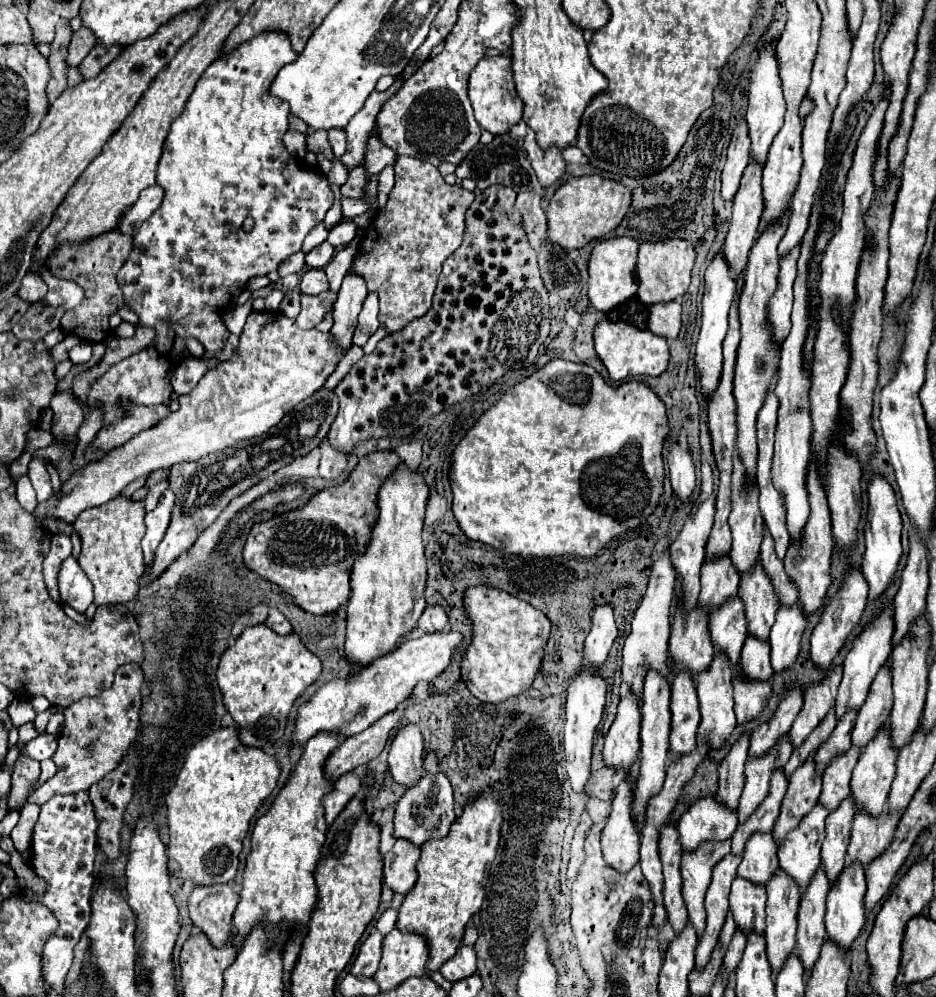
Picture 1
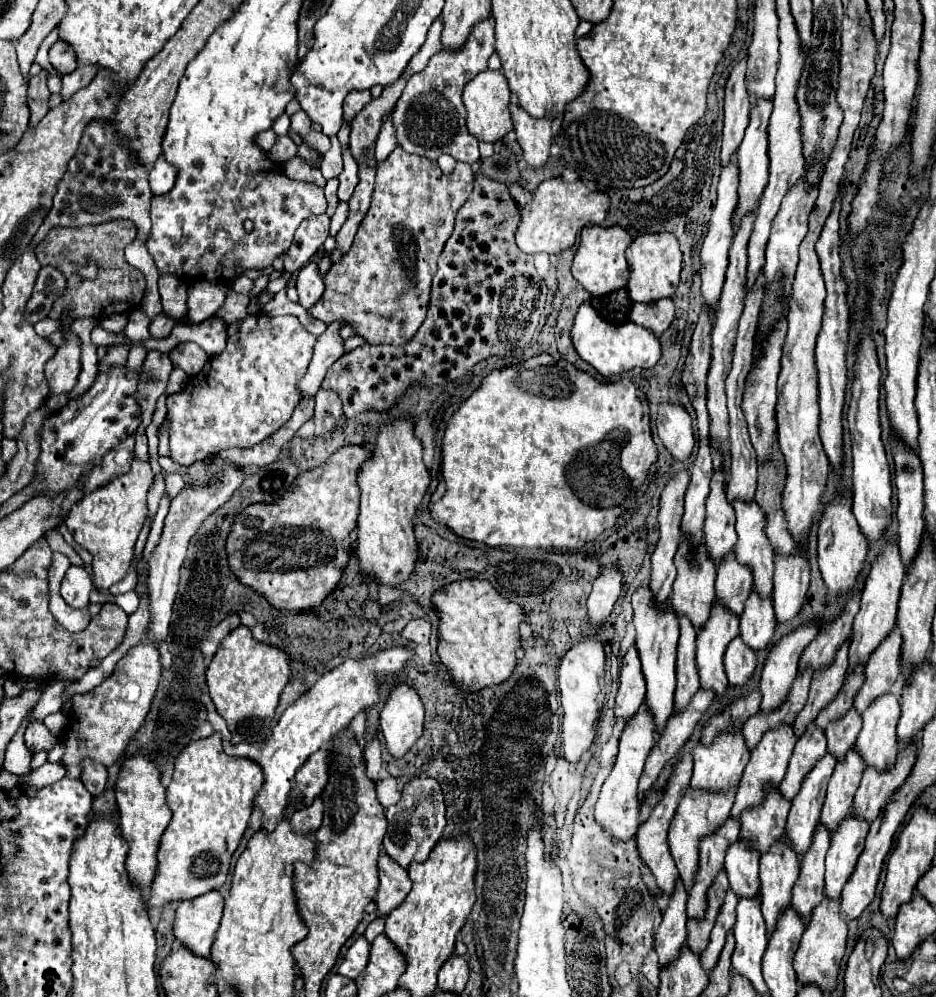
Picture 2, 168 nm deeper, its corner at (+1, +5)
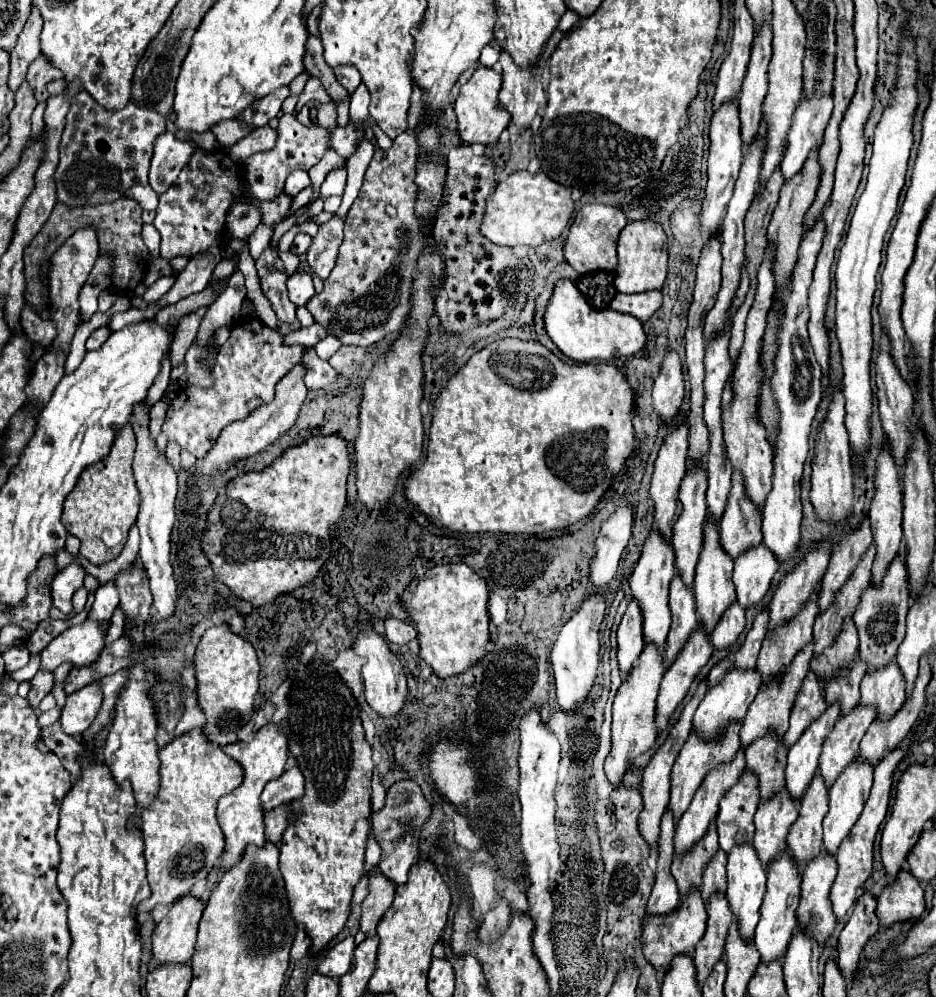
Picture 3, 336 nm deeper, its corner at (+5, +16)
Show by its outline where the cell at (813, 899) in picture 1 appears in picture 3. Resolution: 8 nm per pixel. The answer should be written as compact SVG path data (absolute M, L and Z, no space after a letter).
M815 772L809 788L799 800L799 816L787 834L789 852L803 866L821 852L821 822L827 814L827 792L821 774Z

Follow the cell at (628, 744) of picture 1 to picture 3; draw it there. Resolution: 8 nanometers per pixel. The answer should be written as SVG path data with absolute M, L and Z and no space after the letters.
M633 598L629 600L623 620L619 624L617 642L619 642L619 650L617 650L619 668L623 674L627 674L635 666L643 650L643 616L641 616L641 608L637 600Z

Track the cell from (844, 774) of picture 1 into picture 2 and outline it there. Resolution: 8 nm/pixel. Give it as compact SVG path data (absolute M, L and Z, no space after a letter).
M851 709L847 713L847 717L843 717L837 723L833 723L833 725L827 727L827 733L825 733L827 741L829 741L827 753L831 751L831 755L839 763L843 763L847 751L855 745L859 731L861 731L861 715L855 709Z

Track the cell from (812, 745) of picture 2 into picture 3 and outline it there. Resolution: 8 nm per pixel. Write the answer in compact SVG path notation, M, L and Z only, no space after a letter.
M809 670L799 688L799 696L795 698L795 704L791 708L789 730L783 736L785 744L787 746L795 744L795 738L799 738L803 734L803 728L807 728L807 724L811 724L811 720L819 718L825 708L827 708L827 702L825 702L825 694L823 694L823 684L821 684L819 676L813 670Z

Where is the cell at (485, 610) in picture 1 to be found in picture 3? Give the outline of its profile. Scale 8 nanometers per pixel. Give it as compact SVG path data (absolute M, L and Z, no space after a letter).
M443 564L435 566L425 578L415 580L405 588L399 602L403 610L407 612L409 620L417 628L417 640L419 640L419 658L425 660L433 672L441 678L461 674L475 662L479 662L485 656L485 644L489 642L489 614L487 614L487 598L489 588L481 576L477 576L467 564Z

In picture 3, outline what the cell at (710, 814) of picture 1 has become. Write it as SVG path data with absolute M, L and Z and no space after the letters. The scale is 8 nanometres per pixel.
M741 668L727 670L727 674L711 688L711 692L707 692L703 702L699 704L699 708L693 716L695 732L699 732L699 736L703 736L707 740L715 740L719 736L721 726L727 726L729 722L735 722L735 720L743 720L749 704L753 702L753 698L759 692L759 686L761 686L761 676L755 668L753 670L741 670Z

